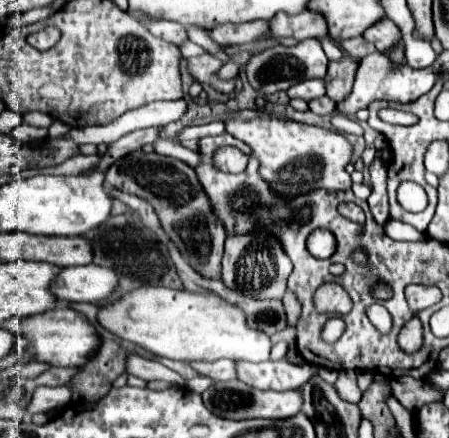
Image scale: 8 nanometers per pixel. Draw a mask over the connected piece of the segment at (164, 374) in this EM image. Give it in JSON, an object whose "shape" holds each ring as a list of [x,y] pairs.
{"shape":[[[129,353],[127,367],[129,367],[129,369],[127,369],[129,375],[135,375],[135,377],[145,379],[145,381],[159,379],[159,381],[167,381],[171,387],[183,387],[183,389],[187,387],[187,381],[185,381],[179,373],[167,369],[167,367],[161,365],[159,361],[147,361],[147,359],[139,357],[139,355]]]}

